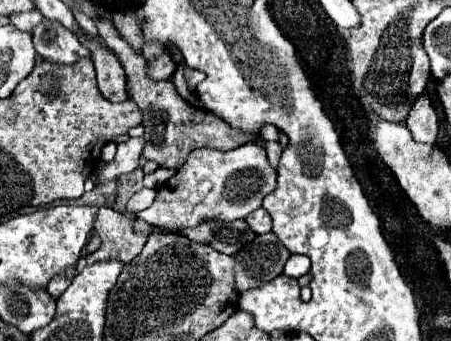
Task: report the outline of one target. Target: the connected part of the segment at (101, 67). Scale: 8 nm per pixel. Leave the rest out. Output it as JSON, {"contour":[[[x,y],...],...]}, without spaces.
{"contour":[[[83,34],[81,42],[91,50],[93,54],[93,62],[95,62],[95,72],[97,72],[97,86],[101,90],[101,94],[109,100],[109,102],[123,102],[127,100],[125,94],[125,72],[119,64],[119,60],[103,50],[91,36]]]}

